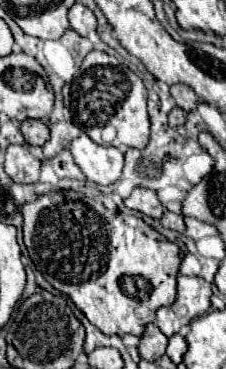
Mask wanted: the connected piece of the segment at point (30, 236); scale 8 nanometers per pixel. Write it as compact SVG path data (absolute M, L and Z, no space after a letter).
M63 192L39 196L21 208L23 212L23 242L37 270L61 294L71 298L75 306L103 334L133 334L143 336L145 326L155 322L155 312L161 306L171 306L177 292L177 274L181 264L181 248L169 242L141 218L125 212L111 212L105 206L89 206L81 200L71 200Z

